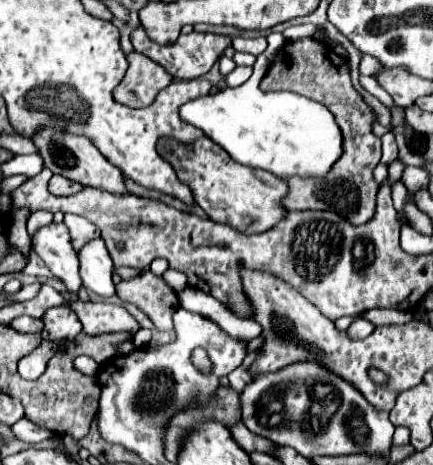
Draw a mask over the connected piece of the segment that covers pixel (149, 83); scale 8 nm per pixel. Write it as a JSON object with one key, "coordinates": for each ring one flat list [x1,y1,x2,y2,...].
{"coordinates":[[131,53,127,59,127,75,115,87,113,97,129,107,147,107,155,101,155,95,171,83,171,75,167,75,155,61,141,53]]}

